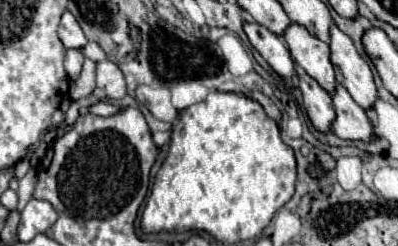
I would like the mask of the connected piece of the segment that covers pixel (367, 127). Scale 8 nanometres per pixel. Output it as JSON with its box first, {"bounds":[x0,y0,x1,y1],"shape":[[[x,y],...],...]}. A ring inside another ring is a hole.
{"bounds":[331,84,371,140],"shape":[[[337,84],[335,92],[331,94],[333,108],[335,108],[335,120],[331,130],[343,138],[343,140],[371,140],[371,122],[365,116],[365,110],[357,106],[357,102],[349,96],[345,86]]]}

